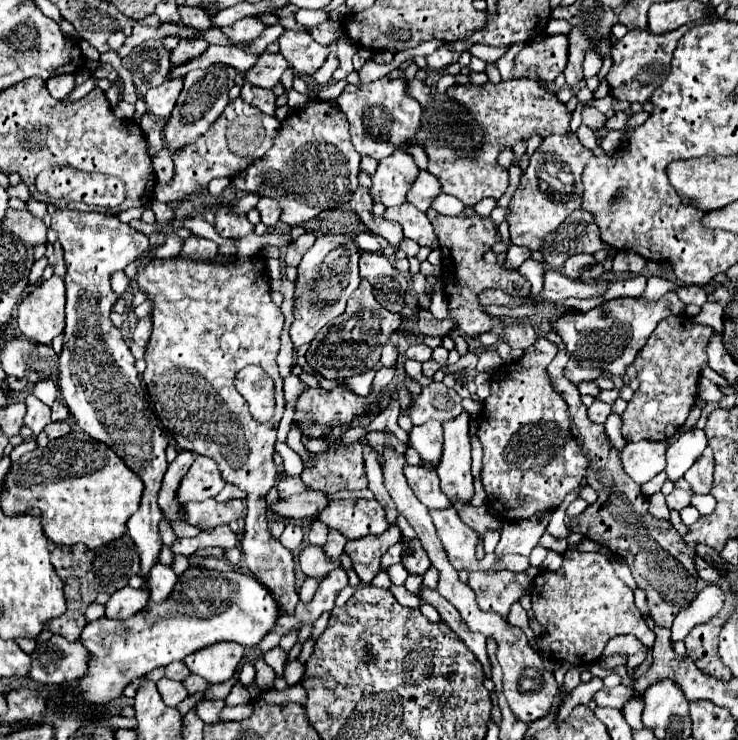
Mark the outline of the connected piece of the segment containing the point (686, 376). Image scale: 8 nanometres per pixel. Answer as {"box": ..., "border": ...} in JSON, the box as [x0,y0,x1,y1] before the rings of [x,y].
{"box":[622,315,712,441],"border":[[[688,315],[666,317],[658,323],[646,345],[638,351],[634,367],[638,371],[640,387],[628,403],[622,417],[622,437],[626,441],[666,441],[686,421],[698,395],[698,381],[706,365],[706,345],[712,337],[712,327],[692,323]]]}

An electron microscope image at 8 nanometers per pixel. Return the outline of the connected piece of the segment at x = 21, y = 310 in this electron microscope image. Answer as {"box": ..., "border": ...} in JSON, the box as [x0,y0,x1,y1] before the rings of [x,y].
{"box":[18,275,66,345],"border":[[[52,275],[48,281],[42,281],[18,307],[18,329],[22,335],[36,343],[50,345],[52,339],[64,331],[64,301],[66,297],[62,277]]]}

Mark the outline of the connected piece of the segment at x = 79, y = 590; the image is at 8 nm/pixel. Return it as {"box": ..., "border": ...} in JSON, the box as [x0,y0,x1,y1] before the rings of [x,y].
{"box":[46,535,140,641],"border":[[[122,535],[120,539],[114,539],[108,545],[102,545],[98,549],[88,549],[84,545],[66,547],[66,545],[56,545],[50,541],[48,551],[50,551],[50,563],[54,565],[56,573],[64,581],[64,595],[66,595],[68,611],[64,613],[64,617],[48,621],[46,629],[50,629],[56,635],[62,635],[68,641],[76,641],[80,637],[80,631],[86,625],[84,613],[88,605],[96,601],[96,595],[100,591],[106,591],[108,595],[112,595],[118,589],[126,587],[132,575],[140,573],[140,557],[138,557],[136,545],[130,539],[130,535]]]}

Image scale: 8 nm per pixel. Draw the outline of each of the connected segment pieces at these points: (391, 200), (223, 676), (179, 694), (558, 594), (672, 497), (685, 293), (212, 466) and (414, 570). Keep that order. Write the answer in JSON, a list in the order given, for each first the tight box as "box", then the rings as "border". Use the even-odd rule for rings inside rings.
[{"box":[372,149,418,207],"border":[[[396,149],[396,153],[378,163],[378,171],[372,177],[372,199],[386,207],[402,205],[416,177],[418,167],[412,155],[404,149]]]},{"box":[184,643,244,683],"border":[[[216,643],[210,645],[208,649],[200,649],[184,659],[184,665],[190,669],[190,673],[196,673],[204,677],[208,683],[224,683],[228,681],[240,661],[244,657],[244,647],[242,645],[232,645],[232,643]]]},{"box":[156,677,188,707],"border":[[[162,677],[162,679],[156,683],[156,687],[158,687],[158,693],[160,693],[162,701],[164,701],[168,707],[176,707],[176,705],[188,695],[188,691],[184,689],[184,685],[182,685],[180,681],[170,681],[170,679],[166,679],[166,677]]]},{"box":[532,551,654,663],"border":[[[566,551],[558,571],[542,571],[532,583],[532,611],[536,621],[546,627],[538,637],[538,647],[560,661],[570,663],[596,663],[602,657],[606,643],[618,635],[634,635],[646,647],[654,645],[654,632],[640,617],[632,589],[620,581],[608,561],[600,553]],[[546,645],[546,649],[542,647]]]},{"box":[666,489,692,511],"border":[[[674,489],[674,491],[666,497],[666,503],[668,503],[668,507],[670,507],[670,509],[680,511],[680,509],[684,509],[686,505],[690,505],[690,497],[692,497],[692,491]]]},{"box":[678,285,706,305],"border":[[[680,285],[678,297],[684,305],[688,305],[688,303],[704,305],[706,303],[706,291],[700,285]]]},{"box":[176,455,226,505],"border":[[[198,455],[194,465],[180,481],[180,487],[176,491],[176,501],[180,505],[188,501],[204,501],[208,497],[216,497],[216,493],[220,493],[224,485],[226,483],[222,481],[216,469],[216,461],[212,461],[210,457]]]},{"box":[402,539,430,575],"border":[[[418,539],[404,541],[404,553],[402,553],[402,565],[408,569],[412,575],[424,575],[430,569],[428,555],[424,553],[422,545]]]}]

